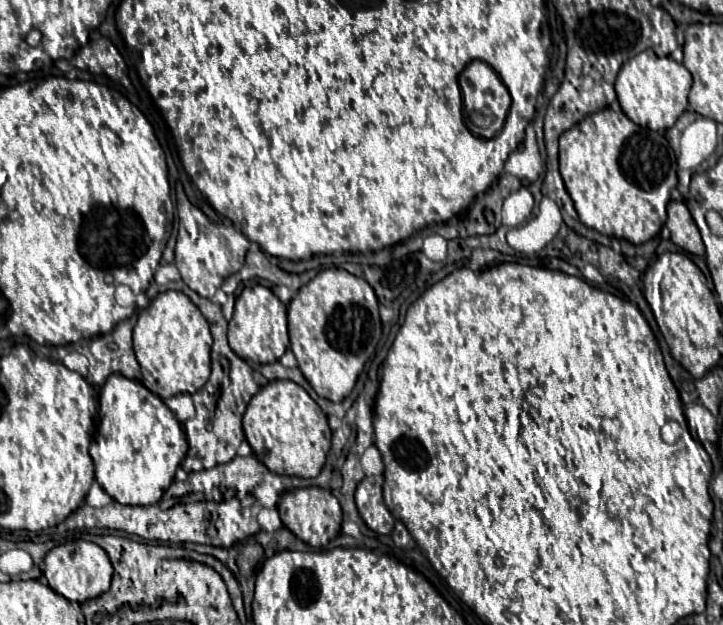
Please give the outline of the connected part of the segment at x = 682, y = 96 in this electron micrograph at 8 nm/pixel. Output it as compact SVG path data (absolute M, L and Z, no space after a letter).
M644 50L638 56L630 58L616 78L616 94L618 102L628 118L636 122L638 126L648 126L650 130L662 130L674 126L678 116L688 108L688 92L692 86L690 72L672 60L656 58L654 50Z

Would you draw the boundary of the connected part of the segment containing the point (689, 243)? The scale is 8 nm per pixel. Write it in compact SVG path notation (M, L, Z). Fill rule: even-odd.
M670 202L668 204L668 220L666 226L670 230L670 240L684 248L690 254L704 256L704 242L700 238L698 226L692 222L692 216L684 202Z

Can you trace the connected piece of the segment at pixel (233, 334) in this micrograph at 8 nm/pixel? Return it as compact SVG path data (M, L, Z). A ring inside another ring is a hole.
M264 286L244 288L236 300L234 316L228 328L230 348L248 362L270 364L276 362L288 348L288 330L286 330L286 306Z

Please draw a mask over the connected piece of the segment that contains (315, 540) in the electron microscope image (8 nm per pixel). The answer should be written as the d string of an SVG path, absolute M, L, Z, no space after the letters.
M308 486L308 488L296 488L286 492L278 502L278 514L282 524L302 542L306 542L312 548L322 548L326 546L332 538L338 536L340 524L342 524L342 510L338 500L332 496L330 490L318 488L318 486Z

